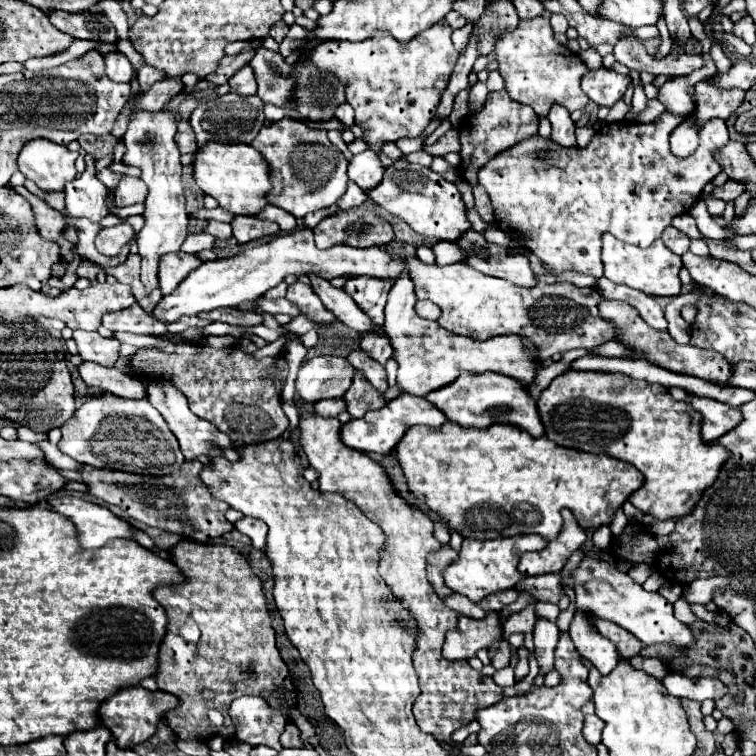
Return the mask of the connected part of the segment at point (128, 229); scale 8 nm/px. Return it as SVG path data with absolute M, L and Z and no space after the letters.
M119 223L115 227L102 228L95 239L95 246L103 255L119 255L123 245L133 237L133 227L129 223Z

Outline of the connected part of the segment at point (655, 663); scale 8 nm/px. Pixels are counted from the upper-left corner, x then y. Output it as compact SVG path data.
M639 655L639 657L633 657L629 663L635 669L641 669L641 671L657 677L659 681L669 673L669 667L661 659L655 659L655 657L643 657L643 655Z

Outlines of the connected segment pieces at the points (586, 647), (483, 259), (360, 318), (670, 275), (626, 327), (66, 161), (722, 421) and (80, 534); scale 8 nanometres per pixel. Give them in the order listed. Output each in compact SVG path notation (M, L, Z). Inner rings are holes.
M575 611L575 617L569 627L569 635L571 635L579 655L589 659L603 675L613 671L613 667L619 663L615 645L609 639L605 639L597 631L597 627L593 627L591 615L585 615L583 611Z
M493 245L493 251L477 249L477 251L471 251L471 253L475 257L469 257L467 263L471 267L479 269L481 273L507 279L507 281L511 281L519 287L535 287L537 285L537 277L531 271L529 259L521 253L507 257L505 249L499 247L499 245Z
M309 275L309 279L313 283L313 291L319 295L323 305L331 313L335 313L335 317L341 323L355 329L359 335L365 335L369 331L381 331L381 327L373 325L373 321L357 307L357 303L353 301L353 297L349 297L349 293L345 289L337 289L329 281L315 277L315 275Z
M603 235L603 265L605 265L605 277L613 283L623 283L633 289L639 289L653 297L675 297L681 293L681 281L679 281L679 269L683 267L681 257L675 255L671 249L663 245L661 239L653 243L647 249L621 243L613 235Z
M607 301L601 303L601 315L615 321L617 323L617 339L621 343L625 343L627 347L641 351L647 355L647 359L659 367L665 367L673 373L681 373L681 375L693 375L705 381L729 381L733 375L733 363L729 363L723 355L717 355L717 351L705 351L705 349L697 349L693 345L677 345L673 341L673 337L667 331L653 331L645 321L641 321L641 317L637 315L637 311L633 307L629 307L627 303L617 303L617 301Z
M33 139L33 143L25 143L21 149L19 171L41 191L63 191L65 183L77 175L77 157L79 153L69 151L65 145Z
M693 395L691 405L703 413L703 439L705 441L715 441L741 423L741 411L727 403Z
M69 495L47 499L47 503L55 513L61 513L73 521L77 529L77 541L85 549L103 547L109 539L131 539L133 527L105 507Z

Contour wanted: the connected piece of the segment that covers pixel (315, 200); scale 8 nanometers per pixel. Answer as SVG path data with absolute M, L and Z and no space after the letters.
M289 117L275 121L271 127L263 127L251 143L263 153L263 159L273 169L273 191L269 191L269 203L289 211L301 219L311 211L331 207L347 189L347 159L327 139L325 131L307 129L303 123Z

